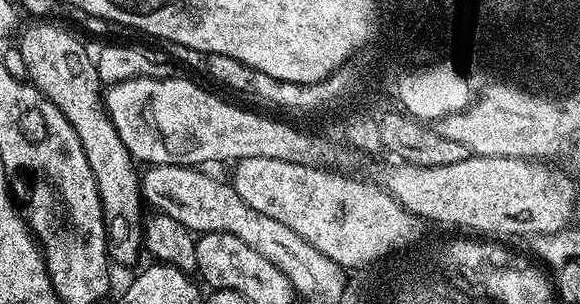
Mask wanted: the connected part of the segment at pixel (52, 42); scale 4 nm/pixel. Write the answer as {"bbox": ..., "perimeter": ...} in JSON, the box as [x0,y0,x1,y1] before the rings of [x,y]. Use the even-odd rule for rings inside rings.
{"bbox":[19,22,143,264],"perimeter":[[[33,22],[25,33],[20,33],[19,47],[26,62],[28,83],[38,88],[60,110],[63,118],[71,122],[83,146],[83,154],[87,154],[105,215],[105,239],[110,261],[133,264],[137,255],[143,252],[143,197],[138,165],[127,146],[123,146],[119,130],[115,130],[105,112],[103,85],[91,52],[89,56],[79,37],[49,23],[53,22]]]}

